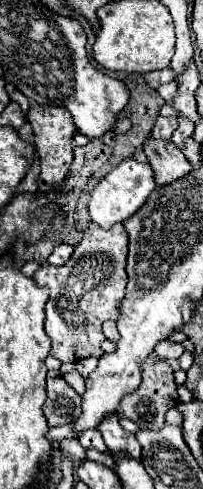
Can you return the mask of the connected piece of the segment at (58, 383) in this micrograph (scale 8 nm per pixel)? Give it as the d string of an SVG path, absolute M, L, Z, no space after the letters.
M47 377L47 401L43 405L49 427L73 423L81 415L81 395L63 379Z

